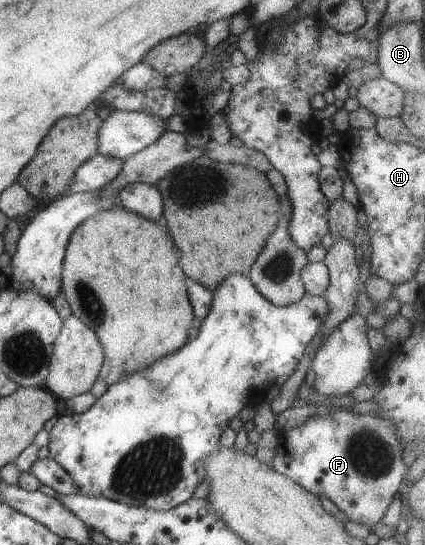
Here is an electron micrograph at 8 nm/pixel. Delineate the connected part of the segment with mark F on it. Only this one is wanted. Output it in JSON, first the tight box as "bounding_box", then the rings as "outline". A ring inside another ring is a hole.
{"bounding_box":[271,408,409,524],"outline":[[[345,408],[329,410],[331,412],[327,412],[325,416],[311,416],[291,431],[281,430],[282,439],[275,447],[275,458],[271,467],[318,498],[329,498],[335,504],[337,513],[347,520],[361,524],[377,524],[393,502],[393,496],[401,488],[402,479],[409,469],[402,459],[404,456],[397,428],[393,426],[393,422],[371,413],[361,415]]]}

